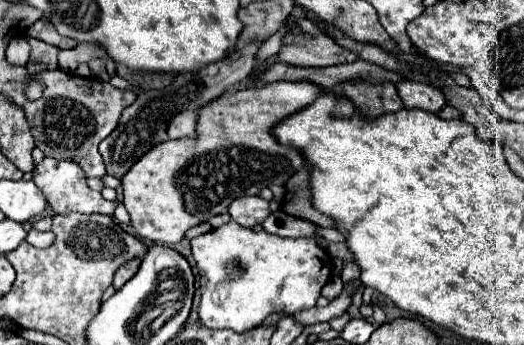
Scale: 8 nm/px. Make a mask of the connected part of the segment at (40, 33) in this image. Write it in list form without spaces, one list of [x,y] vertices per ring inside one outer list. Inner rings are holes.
[[[39,19],[35,21],[31,27],[29,27],[29,35],[35,37],[35,39],[41,39],[57,49],[71,49],[77,45],[77,41],[73,39],[67,39],[67,37],[61,37],[55,27],[51,27],[51,23],[47,23],[47,19]]]

